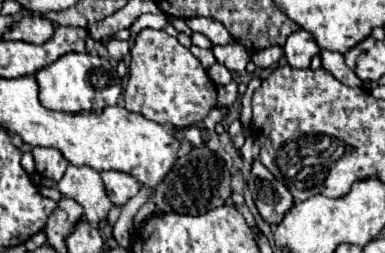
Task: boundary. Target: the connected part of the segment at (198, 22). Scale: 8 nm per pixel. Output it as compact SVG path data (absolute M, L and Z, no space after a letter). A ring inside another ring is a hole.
M191 17L191 19L185 19L185 23L189 25L191 31L203 33L213 45L227 45L231 41L229 31L211 17Z

